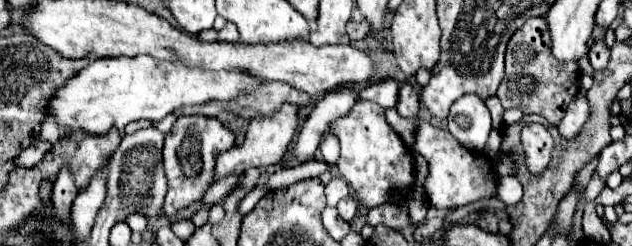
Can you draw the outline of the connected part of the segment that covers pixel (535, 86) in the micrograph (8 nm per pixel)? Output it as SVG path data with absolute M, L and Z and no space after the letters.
M531 17L513 33L505 53L505 77L497 89L497 97L503 107L521 109L525 115L537 113L551 125L557 125L565 115L567 105L581 89L581 71L577 63L555 63L551 55L551 33L547 31L547 19Z

